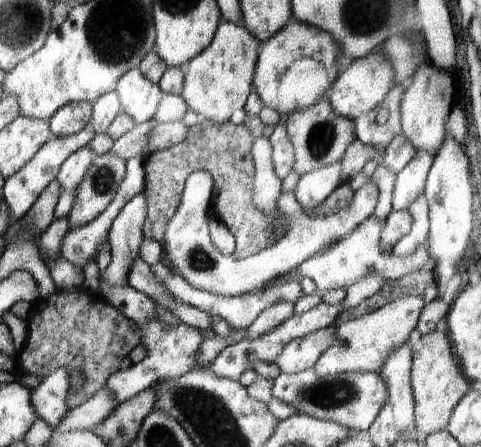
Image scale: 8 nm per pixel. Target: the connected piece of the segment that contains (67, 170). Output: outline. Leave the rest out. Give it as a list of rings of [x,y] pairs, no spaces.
[[[82,147],[60,165],[57,174],[58,184],[60,184],[60,198],[55,206],[55,218],[64,218],[70,214],[72,204],[74,204],[74,194],[88,172],[95,155],[90,147]]]

